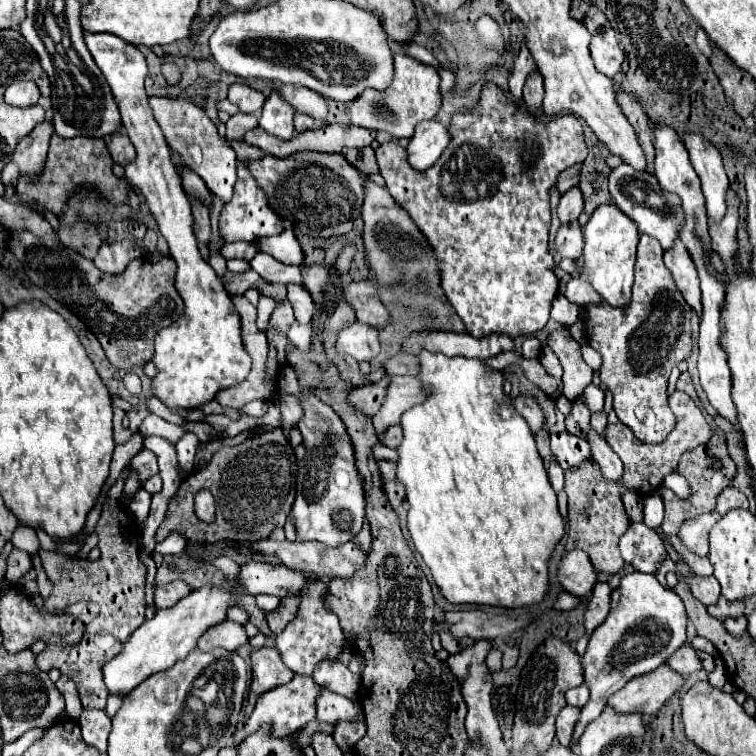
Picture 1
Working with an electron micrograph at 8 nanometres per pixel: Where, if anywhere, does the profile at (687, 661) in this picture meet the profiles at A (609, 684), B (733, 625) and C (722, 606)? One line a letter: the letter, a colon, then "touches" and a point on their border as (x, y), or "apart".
A: touches (674, 652)
B: apart
C: apart

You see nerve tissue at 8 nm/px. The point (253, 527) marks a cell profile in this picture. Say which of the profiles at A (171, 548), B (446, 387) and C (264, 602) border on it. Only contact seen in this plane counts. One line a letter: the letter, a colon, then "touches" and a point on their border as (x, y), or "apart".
A: touches (178, 532)
B: apart
C: apart

